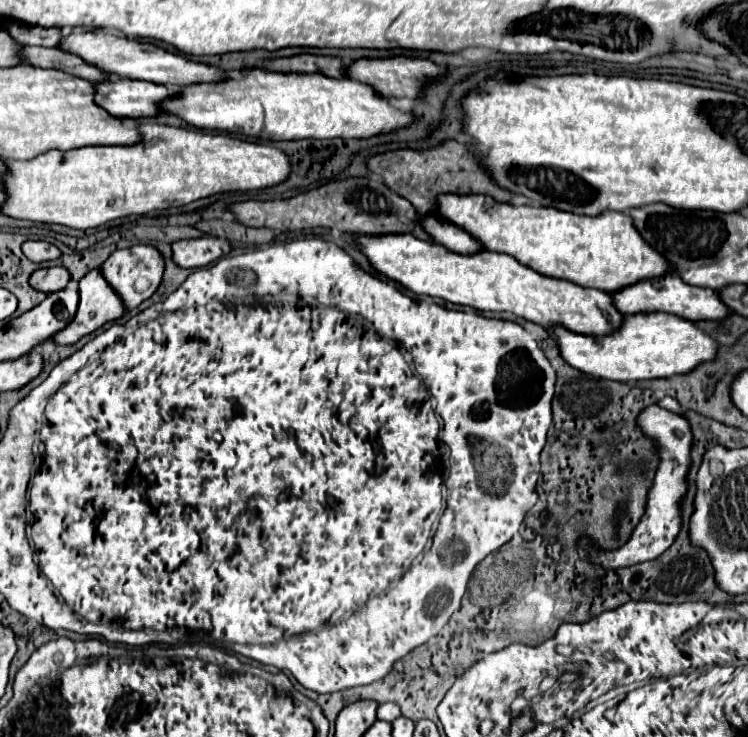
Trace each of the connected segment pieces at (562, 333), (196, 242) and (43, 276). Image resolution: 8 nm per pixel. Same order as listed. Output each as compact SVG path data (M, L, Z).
M634 313L612 335L580 335L564 327L552 327L560 357L594 377L612 381L640 381L656 377L672 377L692 371L698 363L714 359L718 343L702 333L694 323L670 313Z
M200 237L200 239L182 239L172 243L172 261L178 267L194 269L204 267L230 251L230 243L218 237Z
M44 267L44 269L36 269L30 275L30 285L36 287L36 291L44 291L44 293L54 293L66 287L70 275L64 267Z

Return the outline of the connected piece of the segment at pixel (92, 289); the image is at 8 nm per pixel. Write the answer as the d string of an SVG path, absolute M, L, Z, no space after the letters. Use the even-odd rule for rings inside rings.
M94 269L80 279L80 303L76 317L68 327L64 327L64 331L58 331L52 341L60 345L74 345L80 337L100 329L104 323L120 319L122 313L124 307L120 297L104 281L100 269Z

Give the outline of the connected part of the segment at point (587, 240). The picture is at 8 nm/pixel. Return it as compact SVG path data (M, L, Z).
M440 193L436 197L438 215L454 223L488 251L508 253L520 263L548 277L574 281L582 287L600 291L618 291L640 279L652 279L668 273L668 263L660 253L638 235L626 213L606 211L596 217L556 211L554 207L510 205L494 201L488 195Z

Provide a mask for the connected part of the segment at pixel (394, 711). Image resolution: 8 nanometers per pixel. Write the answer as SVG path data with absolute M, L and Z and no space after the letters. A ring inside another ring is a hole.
M384 703L378 707L378 719L380 721L394 721L396 717L400 717L400 707L396 703Z

